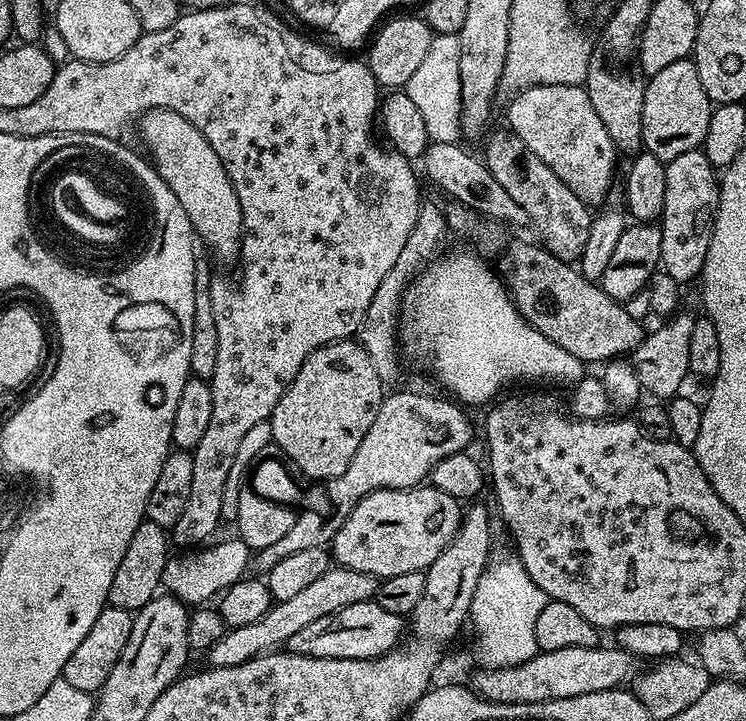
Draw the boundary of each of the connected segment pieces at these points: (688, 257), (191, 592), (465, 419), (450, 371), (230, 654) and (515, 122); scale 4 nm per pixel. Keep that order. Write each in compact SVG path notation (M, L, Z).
M700 148L686 150L686 154L678 154L678 158L667 161L666 206L658 221L662 234L660 268L680 286L686 286L703 273L706 250L710 250L710 238L719 208L718 172L704 151Z
M233 536L230 540L224 540L212 546L207 545L199 550L188 550L180 556L171 555L164 571L162 572L161 587L177 600L181 600L188 606L200 606L207 603L212 597L217 597L230 585L245 577L247 566L252 562L252 550L248 548L239 537Z
M420 392L385 395L366 438L362 438L358 450L354 450L350 466L346 466L346 474L327 481L330 512L323 516L312 511L301 511L301 516L297 515L293 519L290 530L279 542L255 553L254 568L260 571L257 573L268 573L277 562L282 562L282 558L298 554L301 550L328 548L342 522L346 522L354 506L362 502L366 494L383 488L402 490L423 485L431 477L434 466L442 462L442 458L450 458L450 454L465 451L472 440L472 420L459 403L448 400L423 396Z
M475 251L443 253L444 260L436 258L420 269L418 275L404 292L404 301L400 303L400 327L398 340L421 360L428 364L436 380L461 405L484 404L493 399L499 388L512 384L515 380L537 380L537 385L565 384L571 386L586 374L584 361L574 358L562 346L550 342L516 308L512 296L495 267Z
M329 566L322 578L318 578L310 586L305 586L299 594L275 601L272 608L262 618L258 618L258 622L250 622L250 626L227 629L224 636L218 638L218 642L214 642L214 646L208 649L207 663L213 668L229 668L256 656L263 656L265 652L273 651L277 646L287 645L288 640L294 638L298 630L310 626L310 622L326 618L326 614L334 614L346 606L354 606L354 602L373 599L377 587L377 577L362 574L358 570Z
M534 84L531 88L521 88L509 100L512 101L508 104L507 131L522 138L530 151L538 154L584 204L603 205L616 176L618 149L590 103L588 89L579 84Z

